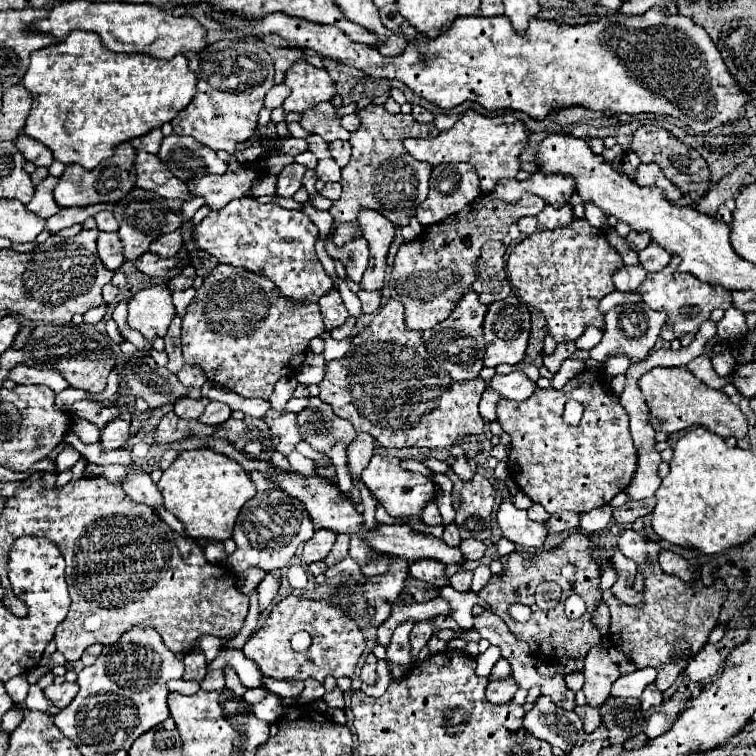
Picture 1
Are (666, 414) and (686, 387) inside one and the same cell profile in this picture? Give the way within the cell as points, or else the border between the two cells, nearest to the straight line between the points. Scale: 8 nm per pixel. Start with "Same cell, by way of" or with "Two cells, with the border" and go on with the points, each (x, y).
Same cell, by way of (678, 402)

